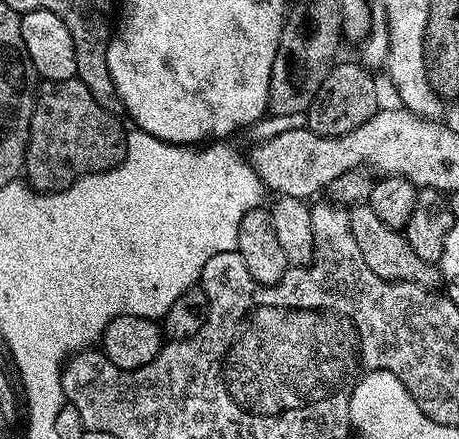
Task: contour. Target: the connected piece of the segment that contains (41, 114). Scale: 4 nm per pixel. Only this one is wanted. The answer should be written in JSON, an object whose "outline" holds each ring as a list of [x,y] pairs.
{"outline":[[[77,77],[42,81],[36,89],[26,144],[24,177],[29,188],[35,191],[66,189],[89,173],[107,173],[117,167],[126,158],[128,136],[118,120],[92,99],[92,91]]]}

